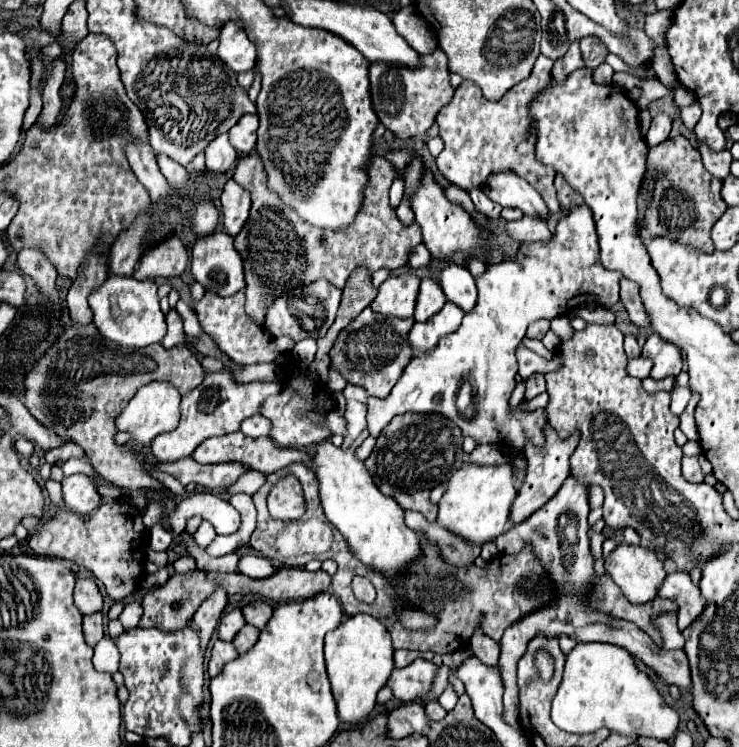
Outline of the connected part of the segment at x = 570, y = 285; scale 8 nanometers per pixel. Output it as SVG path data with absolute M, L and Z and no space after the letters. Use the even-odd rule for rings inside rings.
M586 205L570 207L568 215L558 219L556 231L548 243L522 243L514 259L488 267L482 277L476 279L478 301L474 311L468 311L458 331L444 335L434 351L414 357L404 369L402 377L394 385L386 399L368 399L368 431L378 437L394 415L402 413L440 413L454 421L464 435L484 443L510 443L510 449L522 451L524 443L544 443L544 427L548 425L544 409L524 413L520 409L510 411L508 399L516 387L516 347L526 335L526 327L538 319L554 319L586 303L602 303L612 307L620 301L618 271L608 271L600 263L598 235L594 231L594 219ZM470 381L474 387L476 413L472 419L464 419L456 409L454 397L458 387Z

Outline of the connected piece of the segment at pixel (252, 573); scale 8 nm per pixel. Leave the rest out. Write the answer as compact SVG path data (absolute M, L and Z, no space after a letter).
M246 555L240 559L240 571L252 579L262 579L273 574L275 569L266 557Z

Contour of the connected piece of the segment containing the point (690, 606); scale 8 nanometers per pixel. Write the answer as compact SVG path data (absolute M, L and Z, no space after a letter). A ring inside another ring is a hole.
M686 571L670 573L664 579L658 595L676 601L678 607L682 609L682 611L678 611L678 629L680 631L684 631L706 609L706 599L702 599L700 589L692 583L692 579Z

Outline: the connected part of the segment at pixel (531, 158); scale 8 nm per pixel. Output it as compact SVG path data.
M540 55L530 77L514 85L498 103L484 99L480 87L476 87L470 81L464 81L456 89L454 99L438 113L436 119L440 127L440 137L444 141L444 151L436 157L436 167L450 183L458 185L464 191L470 191L482 187L486 175L494 171L512 169L542 195L550 213L560 211L560 203L556 199L556 189L554 189L556 171L536 161L534 119L530 119L530 103L534 101L534 95L538 95L538 91L542 91L542 87L550 83L552 65L554 61Z

